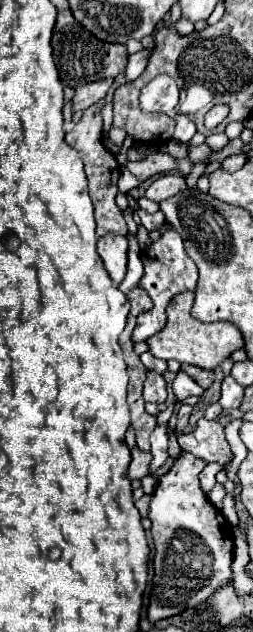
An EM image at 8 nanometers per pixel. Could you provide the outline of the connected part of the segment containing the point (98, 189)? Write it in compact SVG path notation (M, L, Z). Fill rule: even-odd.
M99 100L97 104L93 104L91 108L87 108L83 112L83 118L75 124L75 128L65 136L65 142L69 146L73 146L81 158L83 158L83 164L85 164L85 174L89 178L89 194L91 194L91 200L93 200L93 206L95 206L95 222L97 222L97 236L103 236L103 234L119 234L119 236L127 236L127 224L123 220L123 214L119 210L119 206L115 204L115 194L117 194L117 180L119 180L119 164L115 160L115 154L109 152L105 148L105 142L103 142L103 132L101 132L101 126L103 126L103 120L101 120L101 110L105 106L105 100Z

